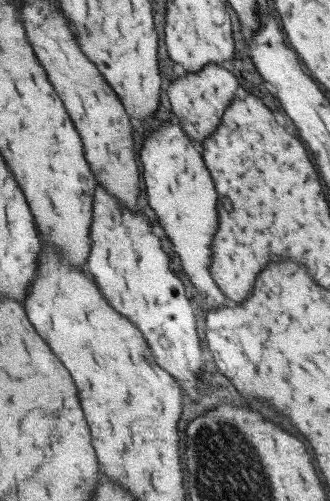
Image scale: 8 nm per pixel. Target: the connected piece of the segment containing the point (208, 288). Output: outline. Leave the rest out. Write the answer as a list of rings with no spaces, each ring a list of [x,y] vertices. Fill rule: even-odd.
[[[177,120],[165,122],[160,130],[146,130],[146,139],[138,154],[142,162],[142,173],[146,184],[148,203],[156,213],[160,227],[170,239],[184,273],[200,295],[212,297],[216,305],[226,305],[226,297],[212,279],[210,266],[213,262],[210,243],[218,229],[218,211],[216,211],[216,189],[210,179],[210,173],[202,161],[202,155],[194,149],[192,139]]]

